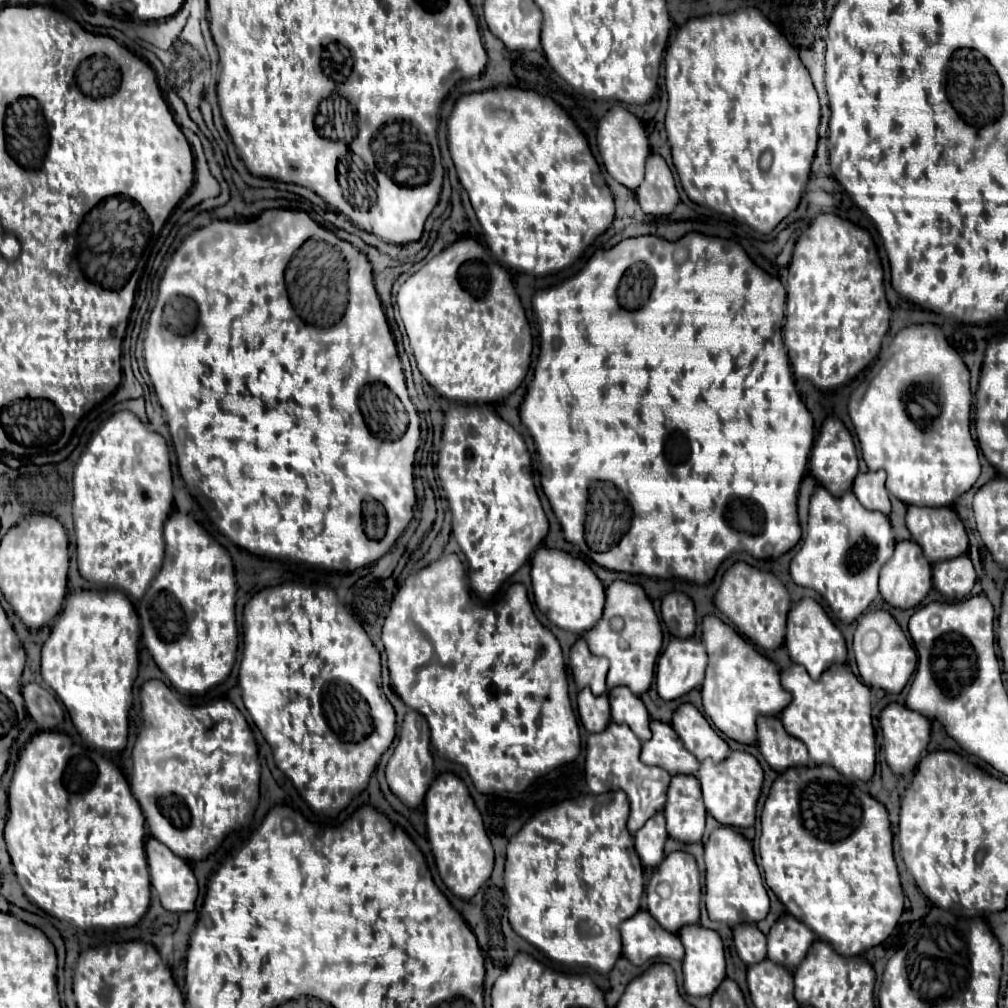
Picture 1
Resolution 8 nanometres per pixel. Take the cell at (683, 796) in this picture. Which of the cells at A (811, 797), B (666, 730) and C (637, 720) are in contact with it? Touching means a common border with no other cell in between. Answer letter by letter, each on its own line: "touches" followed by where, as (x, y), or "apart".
A: apart
B: touches (683, 774)
C: apart

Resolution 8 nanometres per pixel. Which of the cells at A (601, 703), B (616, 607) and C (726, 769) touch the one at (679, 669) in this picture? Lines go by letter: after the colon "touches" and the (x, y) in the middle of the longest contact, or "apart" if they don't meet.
A: apart
B: touches (656, 665)
C: apart

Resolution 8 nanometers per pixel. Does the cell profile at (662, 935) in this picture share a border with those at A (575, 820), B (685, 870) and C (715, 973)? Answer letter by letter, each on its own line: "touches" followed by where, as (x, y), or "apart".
A: touches (620, 930)
B: touches (659, 922)
C: touches (682, 945)

